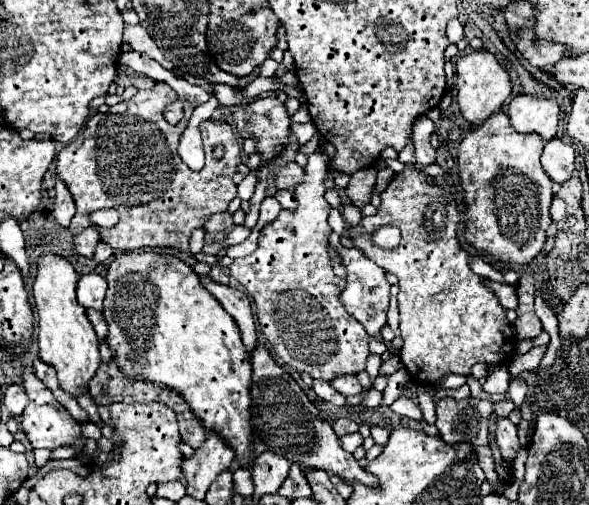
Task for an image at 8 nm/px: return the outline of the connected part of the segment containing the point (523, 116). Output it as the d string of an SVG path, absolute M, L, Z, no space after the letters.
M517 95L509 103L511 125L519 133L539 133L545 141L555 137L559 121L559 103L553 97Z

